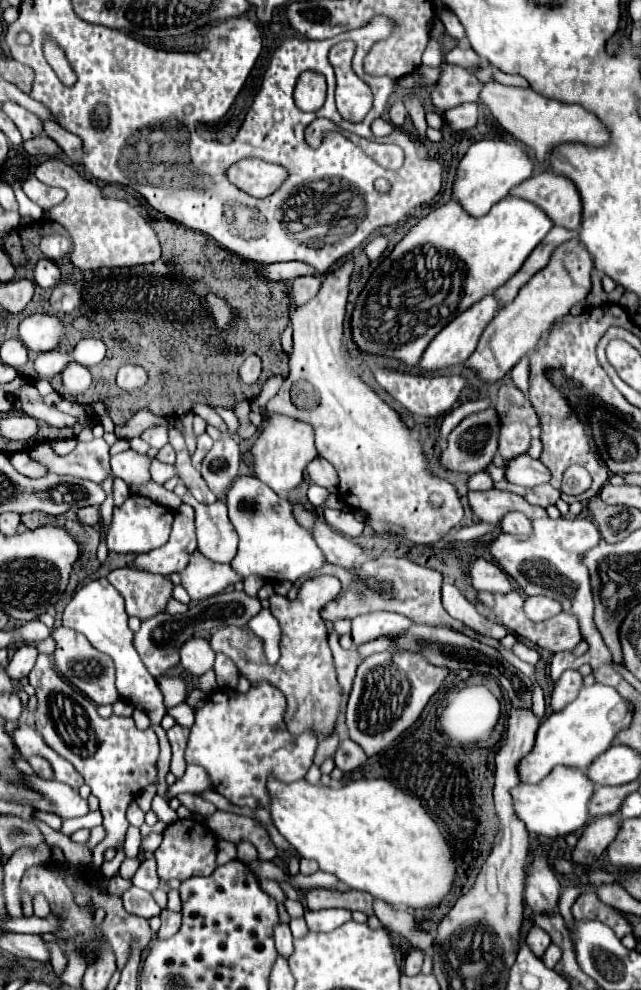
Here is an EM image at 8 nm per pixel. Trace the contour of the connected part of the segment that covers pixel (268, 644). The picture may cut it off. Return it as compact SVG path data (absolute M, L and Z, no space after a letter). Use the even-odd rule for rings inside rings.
M262 610L248 622L250 630L262 640L266 664L276 664L280 658L280 624L270 614L270 610Z

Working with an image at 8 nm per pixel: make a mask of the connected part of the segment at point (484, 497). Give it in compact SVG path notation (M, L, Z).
M492 488L486 492L468 492L468 500L470 500L474 514L482 522L500 524L508 512L522 512L522 514L526 514L528 520L548 518L548 514L542 506L528 504L522 496L512 494L512 492L504 492L498 488Z

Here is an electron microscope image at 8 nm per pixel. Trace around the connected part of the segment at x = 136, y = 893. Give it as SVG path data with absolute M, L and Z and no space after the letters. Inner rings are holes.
M132 886L130 890L124 892L122 900L124 900L124 908L130 914L136 914L142 918L152 918L152 916L160 914L160 906L154 902L154 898L148 890L140 890L140 888Z

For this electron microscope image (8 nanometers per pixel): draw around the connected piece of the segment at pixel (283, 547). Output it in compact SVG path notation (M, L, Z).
M238 476L228 490L228 516L232 526L240 536L238 554L230 562L240 582L236 582L236 590L244 588L244 580L248 576L260 576L264 582L278 584L284 580L296 582L300 576L308 576L318 572L326 562L324 552L318 548L312 530L302 528L294 514L292 504L286 498L280 498L270 486L260 482L254 476Z

